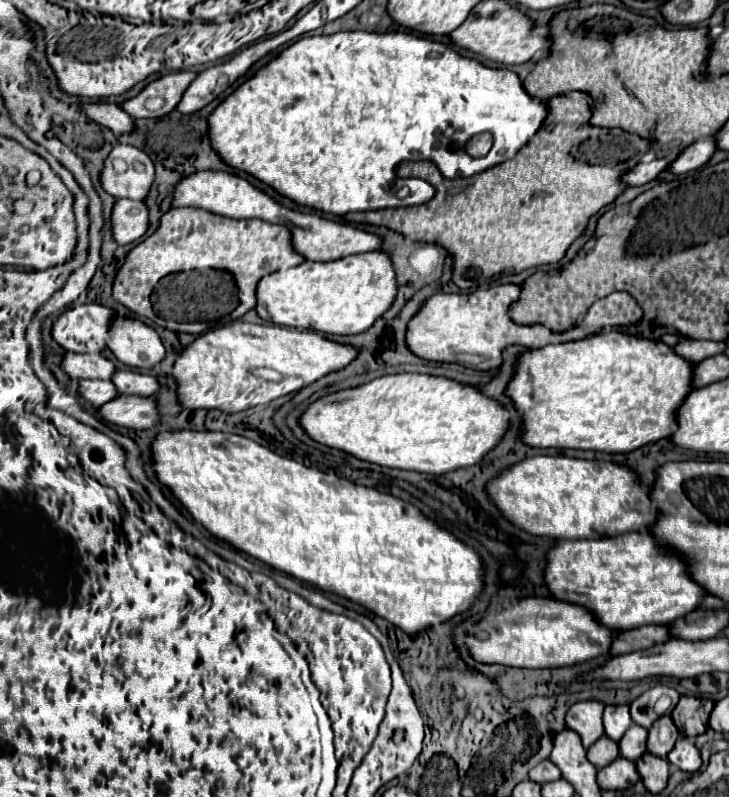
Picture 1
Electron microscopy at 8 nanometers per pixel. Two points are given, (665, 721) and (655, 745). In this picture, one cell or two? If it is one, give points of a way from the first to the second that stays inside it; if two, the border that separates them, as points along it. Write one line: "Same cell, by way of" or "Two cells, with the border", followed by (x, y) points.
Same cell, by way of (655, 729)

